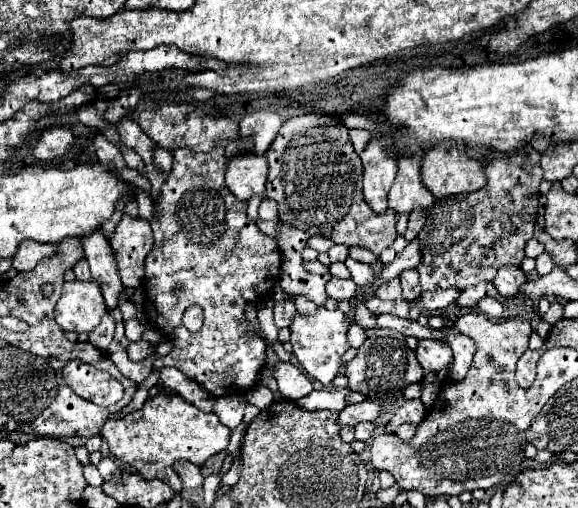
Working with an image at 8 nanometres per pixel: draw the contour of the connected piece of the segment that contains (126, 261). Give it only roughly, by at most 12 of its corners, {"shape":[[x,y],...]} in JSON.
{"shape":[[123,216],[109,242],[123,286],[141,288],[149,222]]}

